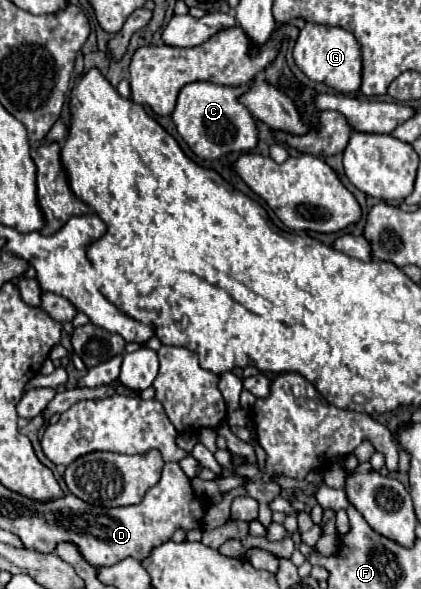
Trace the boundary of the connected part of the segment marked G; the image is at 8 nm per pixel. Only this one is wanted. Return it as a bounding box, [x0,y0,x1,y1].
[293,23,361,93]

